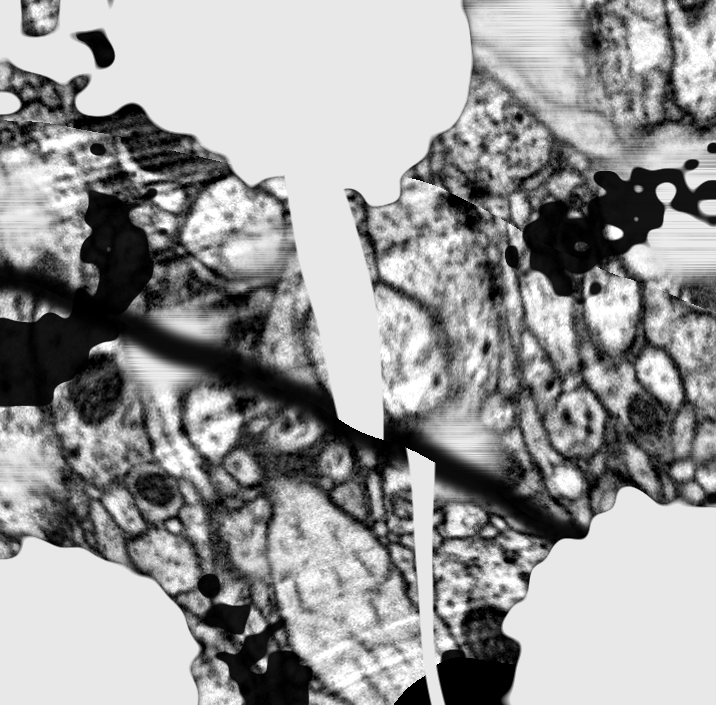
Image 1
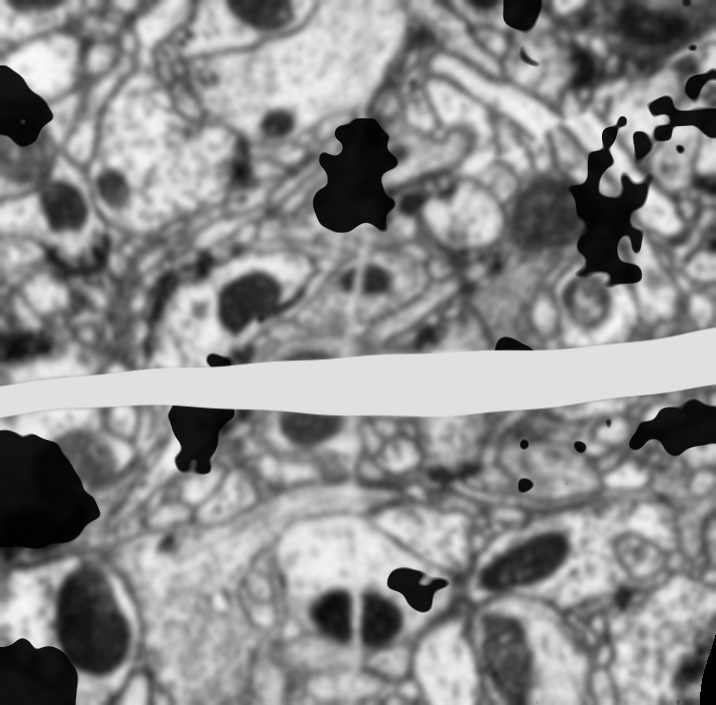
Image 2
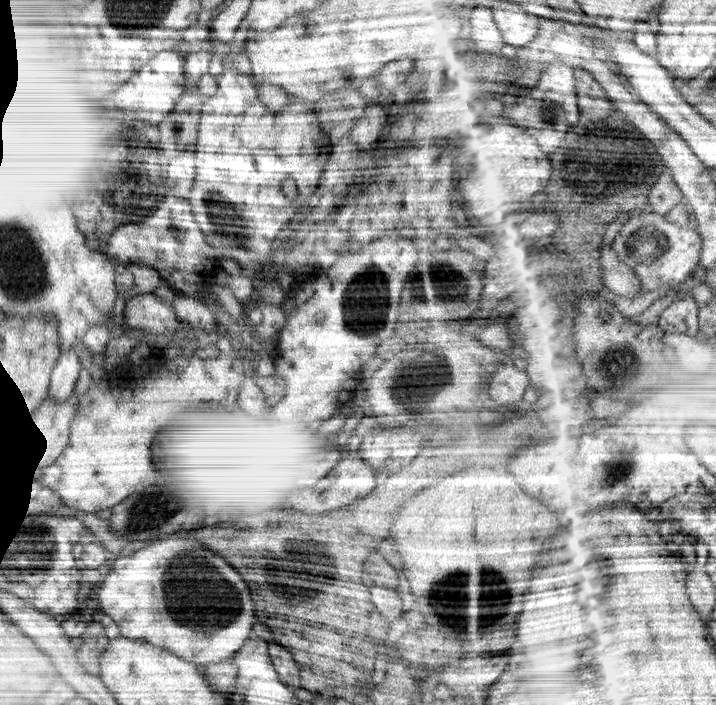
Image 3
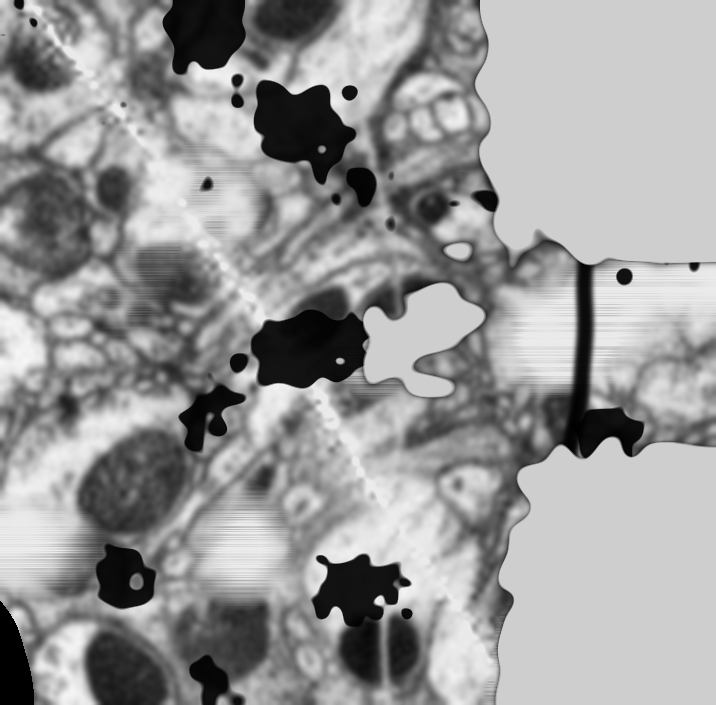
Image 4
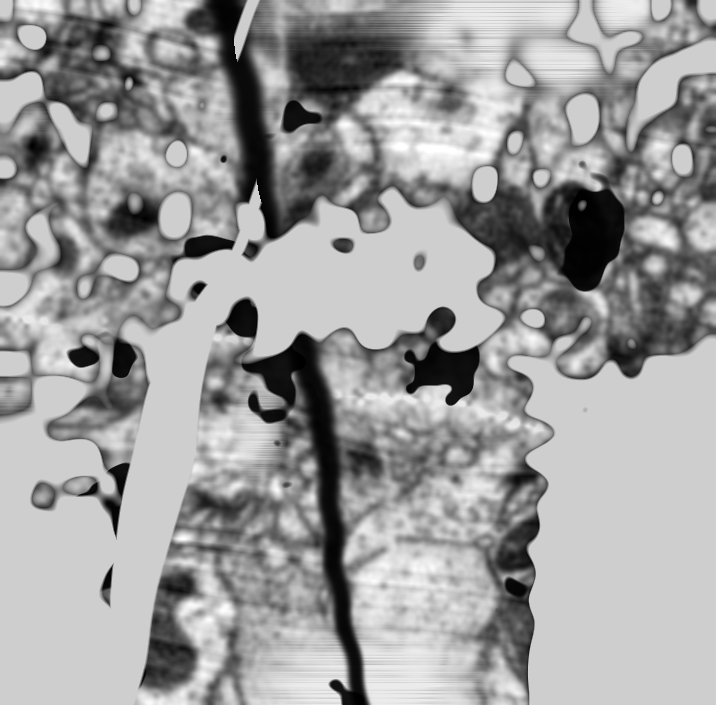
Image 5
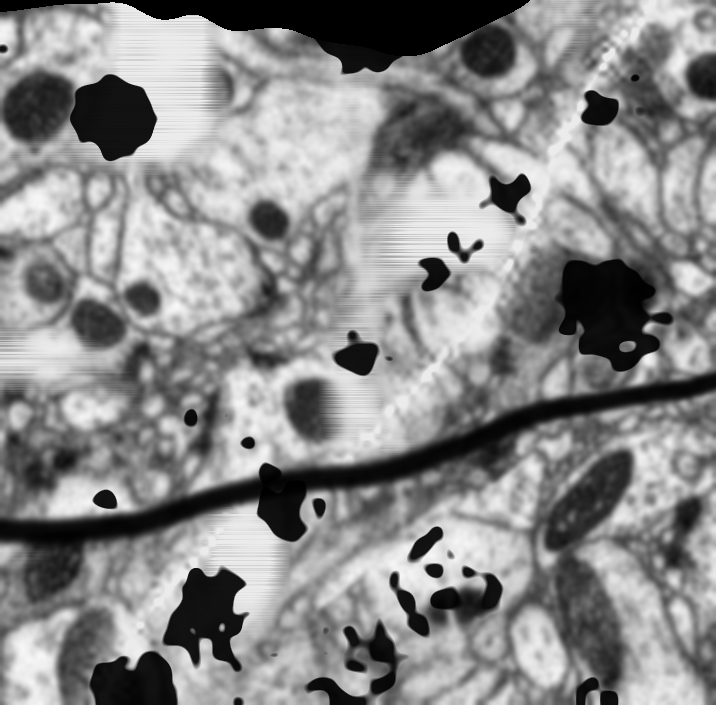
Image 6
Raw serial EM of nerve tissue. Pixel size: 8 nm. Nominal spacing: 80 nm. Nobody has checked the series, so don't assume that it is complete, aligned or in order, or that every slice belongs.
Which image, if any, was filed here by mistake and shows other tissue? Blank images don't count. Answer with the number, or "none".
1

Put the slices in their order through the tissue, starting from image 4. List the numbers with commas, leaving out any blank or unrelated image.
4, 3, 2, 6, 5

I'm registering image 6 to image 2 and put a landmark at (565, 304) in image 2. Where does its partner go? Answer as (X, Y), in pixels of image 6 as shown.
(585, 374)

